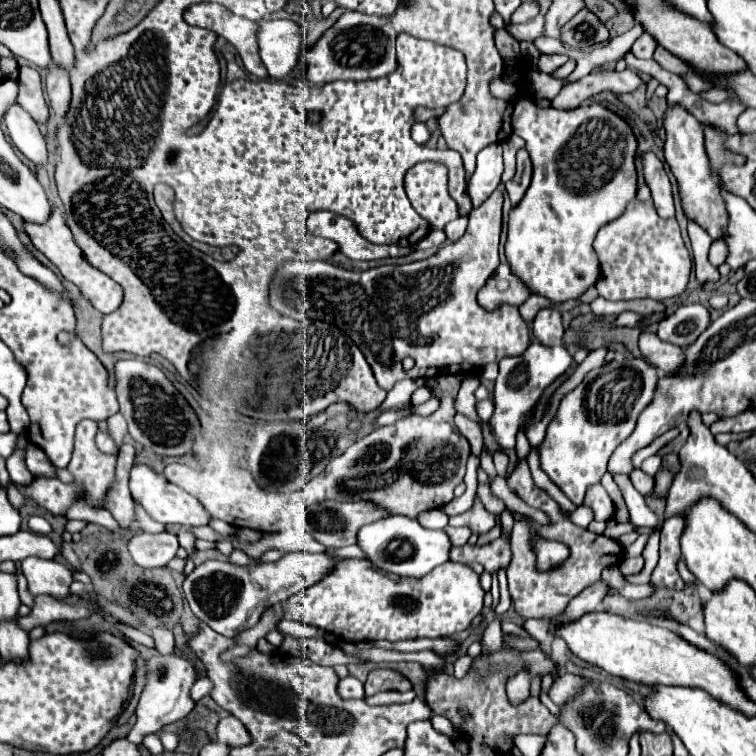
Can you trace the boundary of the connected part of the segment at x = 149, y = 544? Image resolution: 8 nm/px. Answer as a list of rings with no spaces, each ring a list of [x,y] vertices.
[[[138,534],[132,538],[132,558],[142,568],[166,566],[178,552],[178,538],[174,534]]]

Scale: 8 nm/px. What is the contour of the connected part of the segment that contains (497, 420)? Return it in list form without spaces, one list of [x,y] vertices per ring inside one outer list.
[[[532,342],[524,354],[504,358],[504,360],[500,360],[498,366],[500,366],[500,372],[498,372],[498,378],[494,384],[494,392],[492,392],[494,414],[488,420],[488,424],[490,424],[490,430],[494,432],[496,444],[500,448],[508,450],[508,448],[516,446],[516,436],[524,424],[524,416],[534,410],[534,406],[538,404],[544,390],[558,376],[562,376],[564,372],[570,370],[572,356],[568,354],[568,350],[562,344],[548,348],[548,346],[542,346],[540,342]]]

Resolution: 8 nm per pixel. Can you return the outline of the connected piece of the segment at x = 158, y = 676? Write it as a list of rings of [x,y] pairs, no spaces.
[[[154,654],[152,658],[146,660],[146,672],[148,672],[148,682],[146,682],[146,688],[140,696],[138,708],[136,708],[138,722],[134,724],[134,728],[128,734],[128,740],[136,746],[142,746],[144,736],[156,734],[164,726],[182,720],[194,708],[194,702],[190,700],[190,688],[196,680],[196,670],[188,660],[180,658],[178,654],[172,654],[172,656]]]

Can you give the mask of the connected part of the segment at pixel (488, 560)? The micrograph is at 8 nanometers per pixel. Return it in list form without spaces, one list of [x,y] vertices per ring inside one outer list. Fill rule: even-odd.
[[[508,508],[502,512],[502,536],[490,544],[484,546],[472,546],[472,544],[464,544],[464,546],[454,546],[450,550],[450,560],[452,562],[480,562],[484,566],[486,572],[496,574],[498,570],[506,570],[510,566],[512,560],[512,550],[510,550],[510,532],[514,526],[514,520]]]

